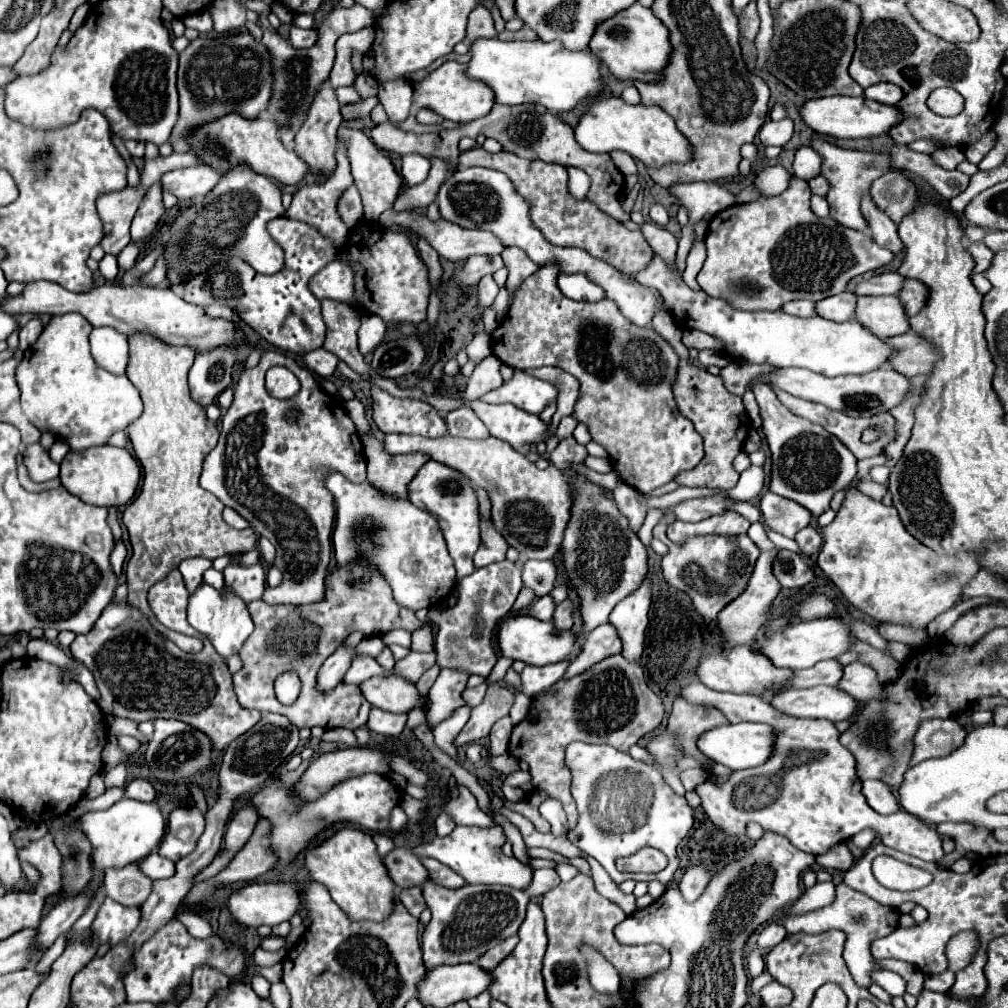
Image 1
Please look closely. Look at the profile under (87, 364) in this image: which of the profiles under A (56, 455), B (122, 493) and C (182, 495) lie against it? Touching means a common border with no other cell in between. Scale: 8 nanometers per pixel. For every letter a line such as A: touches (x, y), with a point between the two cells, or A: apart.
A: touches (64, 442)
B: touches (88, 448)
C: touches (140, 398)

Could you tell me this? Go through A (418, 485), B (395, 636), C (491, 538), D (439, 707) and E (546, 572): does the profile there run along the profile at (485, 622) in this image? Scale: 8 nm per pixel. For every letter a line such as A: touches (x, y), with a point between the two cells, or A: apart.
A: touches (467, 574)
B: apart
C: touches (490, 564)
D: touches (456, 669)
E: touches (521, 578)

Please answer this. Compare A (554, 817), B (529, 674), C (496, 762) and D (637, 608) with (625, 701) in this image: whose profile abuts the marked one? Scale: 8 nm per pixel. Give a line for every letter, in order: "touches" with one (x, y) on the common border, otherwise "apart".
A: touches (563, 809)
B: touches (549, 691)
C: touches (513, 756)
D: touches (628, 660)

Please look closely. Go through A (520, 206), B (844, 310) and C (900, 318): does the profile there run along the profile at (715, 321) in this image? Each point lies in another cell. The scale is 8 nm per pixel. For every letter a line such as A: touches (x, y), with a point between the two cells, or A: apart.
A: touches (651, 287)
B: touches (834, 320)
C: touches (869, 328)

